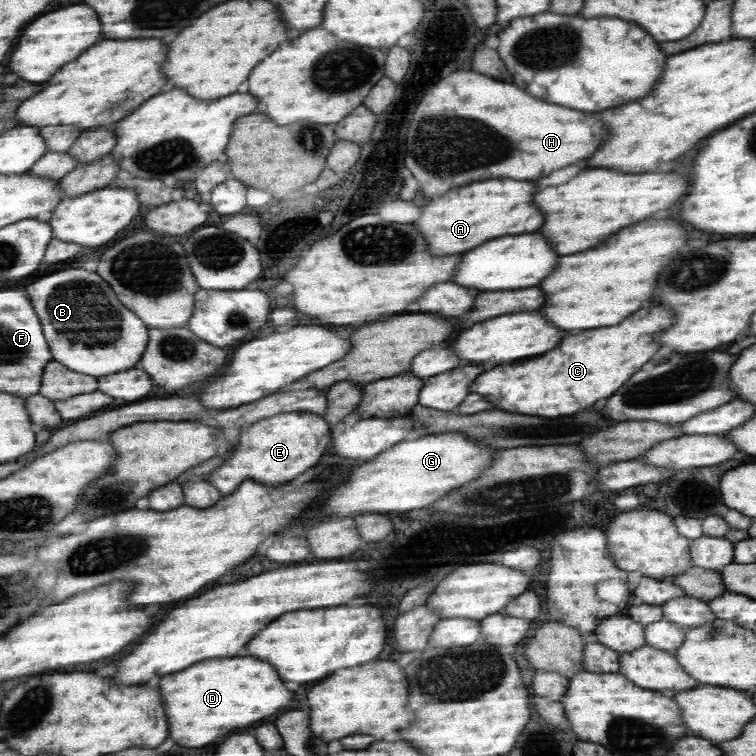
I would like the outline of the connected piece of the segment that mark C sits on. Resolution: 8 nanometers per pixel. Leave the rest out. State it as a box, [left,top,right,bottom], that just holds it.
[470,306,672,418]

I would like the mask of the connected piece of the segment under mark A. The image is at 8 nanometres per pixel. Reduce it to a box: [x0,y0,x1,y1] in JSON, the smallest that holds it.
[414,178,544,254]

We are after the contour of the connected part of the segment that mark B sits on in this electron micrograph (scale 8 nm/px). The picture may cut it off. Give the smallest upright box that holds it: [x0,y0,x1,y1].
[29,268,149,376]

